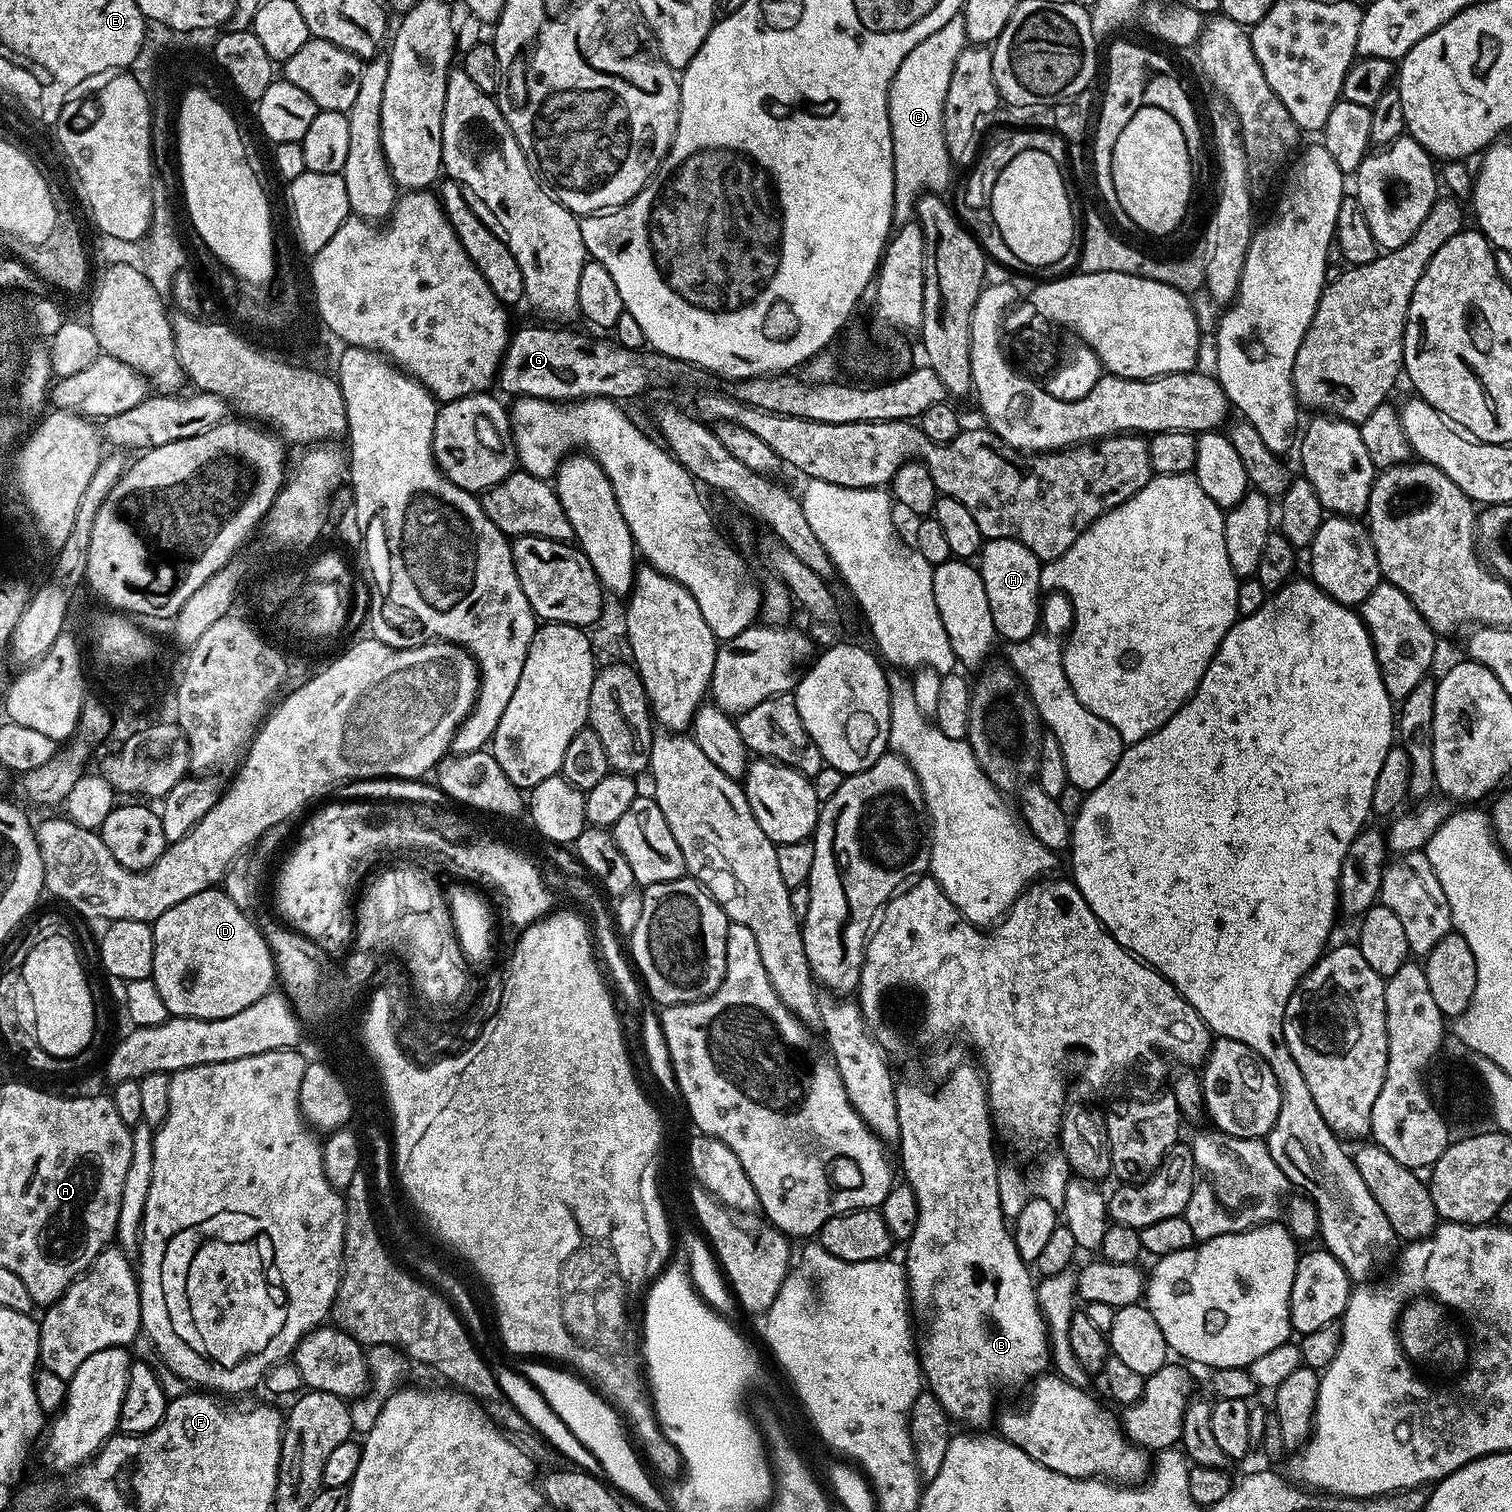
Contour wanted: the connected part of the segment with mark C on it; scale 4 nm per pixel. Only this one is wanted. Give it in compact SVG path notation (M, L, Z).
M963 15L950 18L942 30L934 30L930 38L922 38L892 79L888 91L888 117L894 150L894 214L893 225L907 224L913 219L916 203L925 194L940 194L952 180L954 165L948 157L944 141L944 103L954 62L969 43Z

